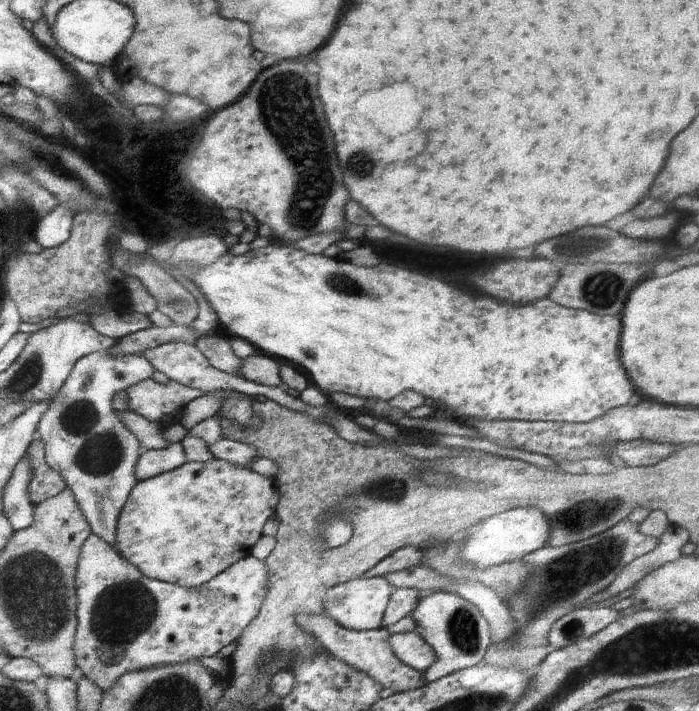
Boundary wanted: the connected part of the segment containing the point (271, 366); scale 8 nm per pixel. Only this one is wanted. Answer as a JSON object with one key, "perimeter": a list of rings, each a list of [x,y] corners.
{"perimeter":[[[261,352],[242,359],[240,377],[272,388],[283,386],[278,361]]]}

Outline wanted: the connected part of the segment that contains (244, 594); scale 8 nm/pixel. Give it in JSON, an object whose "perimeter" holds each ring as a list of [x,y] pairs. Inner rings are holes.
{"perimeter":[[[92,534],[88,536],[88,539],[82,546],[78,568],[76,568],[76,596],[78,596],[78,606],[76,606],[77,628],[72,650],[75,654],[77,669],[88,680],[96,682],[96,686],[100,686],[100,690],[104,691],[112,688],[122,674],[132,672],[132,670],[148,670],[148,668],[156,668],[156,666],[171,666],[180,664],[180,662],[186,662],[186,660],[215,656],[231,642],[238,641],[238,638],[244,633],[248,624],[256,618],[258,612],[260,612],[260,608],[262,608],[266,590],[268,590],[268,566],[266,566],[264,561],[257,560],[253,555],[238,560],[238,562],[232,564],[230,568],[218,574],[207,584],[202,584],[198,588],[189,588],[147,578],[136,566],[132,566],[128,560],[125,560],[115,547],[108,544],[106,540],[102,540],[102,538],[98,538],[98,536]]]}

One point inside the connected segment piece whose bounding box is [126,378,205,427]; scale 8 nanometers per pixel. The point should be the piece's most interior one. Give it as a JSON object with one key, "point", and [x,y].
{"point":[149,399]}

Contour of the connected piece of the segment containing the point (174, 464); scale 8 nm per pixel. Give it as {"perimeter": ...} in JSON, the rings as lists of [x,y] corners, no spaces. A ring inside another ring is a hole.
{"perimeter":[[[183,443],[170,444],[166,450],[146,449],[135,465],[135,476],[144,481],[183,466],[188,458]]]}

